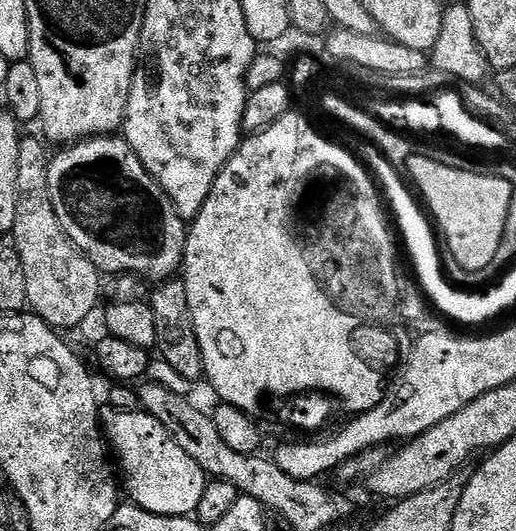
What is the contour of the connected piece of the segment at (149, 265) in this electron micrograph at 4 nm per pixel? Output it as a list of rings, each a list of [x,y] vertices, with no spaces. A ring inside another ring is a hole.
[[[119,135],[92,137],[58,153],[61,154],[50,158],[47,167],[49,199],[53,199],[53,211],[57,211],[57,219],[61,219],[61,227],[73,244],[100,270],[132,273],[150,283],[174,278],[183,267],[188,226],[167,200],[165,190],[151,178],[130,143]],[[67,169],[75,170],[67,177]]]

